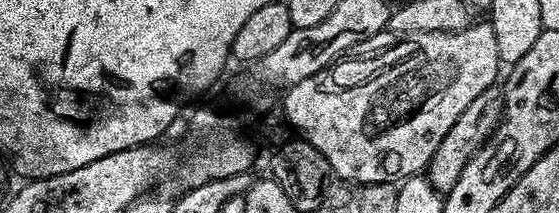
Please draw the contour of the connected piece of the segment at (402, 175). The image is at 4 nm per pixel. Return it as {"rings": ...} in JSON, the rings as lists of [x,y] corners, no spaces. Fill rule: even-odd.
{"rings":[[[471,22],[465,28],[455,32],[391,32],[389,30],[377,32],[375,36],[361,40],[359,44],[353,44],[344,56],[345,58],[339,59],[336,64],[336,68],[346,72],[342,76],[342,84],[330,84],[331,69],[321,68],[316,74],[291,84],[285,89],[286,116],[290,119],[291,126],[298,131],[295,133],[312,146],[316,146],[316,150],[320,150],[320,154],[324,154],[324,158],[330,164],[331,173],[337,179],[350,180],[354,184],[389,184],[401,182],[408,176],[419,175],[429,165],[432,154],[436,154],[440,142],[444,142],[448,130],[452,130],[452,126],[456,126],[456,118],[460,118],[460,114],[464,114],[464,110],[468,110],[468,106],[472,106],[472,102],[476,102],[476,98],[480,98],[480,94],[484,94],[484,90],[495,87],[494,79],[498,76],[498,68],[500,69],[498,51],[496,50],[496,34],[488,22],[482,22],[482,24]],[[354,71],[367,72],[370,77],[367,80],[358,80],[354,84],[354,76],[350,73]]]}

